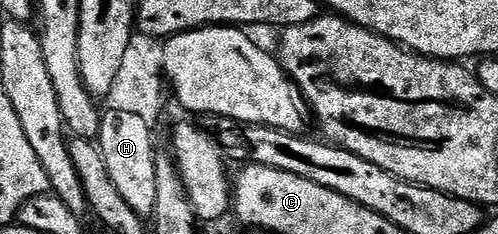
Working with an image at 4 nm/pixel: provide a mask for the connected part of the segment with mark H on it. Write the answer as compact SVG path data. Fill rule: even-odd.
M105 109L102 113L101 130L97 141L104 154L105 166L123 195L128 206L143 218L153 217L156 210L156 149L152 144L152 126L141 117L119 110Z

